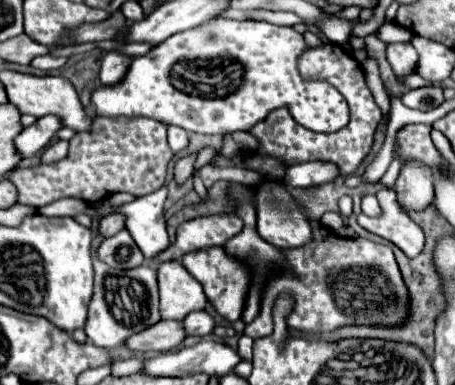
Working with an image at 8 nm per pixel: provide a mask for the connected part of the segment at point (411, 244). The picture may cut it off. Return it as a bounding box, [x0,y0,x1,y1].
[358,188,424,258]

